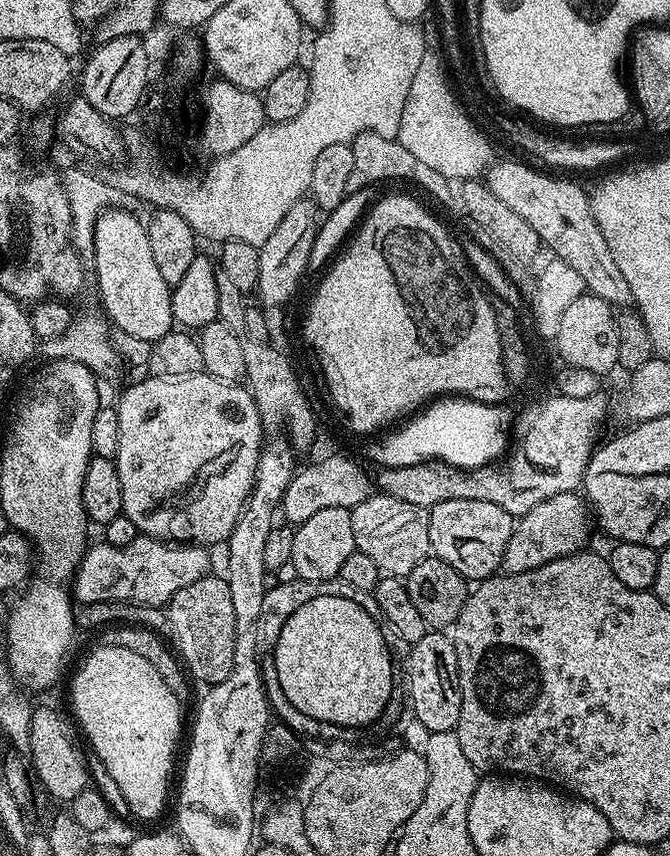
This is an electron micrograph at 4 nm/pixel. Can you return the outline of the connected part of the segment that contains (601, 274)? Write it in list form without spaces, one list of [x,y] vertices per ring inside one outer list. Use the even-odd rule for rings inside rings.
[[[498,160],[486,172],[486,183],[491,192],[498,194],[498,198],[502,198],[502,202],[506,202],[506,206],[510,206],[510,210],[514,210],[514,214],[522,217],[538,233],[541,245],[547,251],[549,248],[555,259],[578,270],[585,289],[591,295],[602,298],[607,304],[613,305],[617,309],[627,309],[633,303],[630,282],[626,282],[622,270],[618,270],[618,262],[614,262],[614,254],[608,248],[606,238],[592,214],[589,193],[587,191],[584,193],[572,180],[555,180],[554,177],[547,176],[547,171],[535,172],[534,169],[527,168],[526,165],[519,164],[516,160]]]

